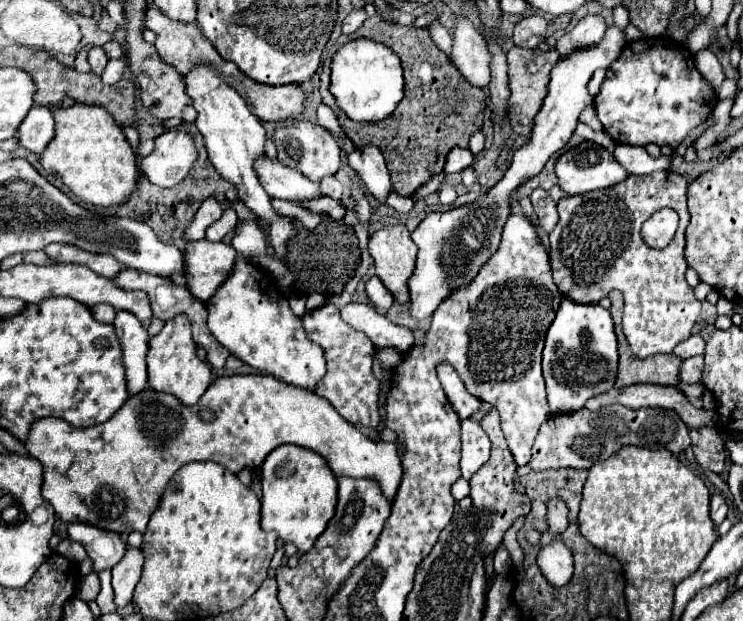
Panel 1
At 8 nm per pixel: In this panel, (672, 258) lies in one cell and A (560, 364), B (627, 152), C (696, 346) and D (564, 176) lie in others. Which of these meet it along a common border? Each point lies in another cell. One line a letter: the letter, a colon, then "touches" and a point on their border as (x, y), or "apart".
A: touches (579, 302)
B: touches (648, 173)
C: touches (680, 342)
D: touches (606, 187)

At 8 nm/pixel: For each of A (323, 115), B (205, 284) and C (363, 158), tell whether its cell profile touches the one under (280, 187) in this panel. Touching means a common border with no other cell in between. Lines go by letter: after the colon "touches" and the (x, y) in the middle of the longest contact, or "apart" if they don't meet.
A: apart
B: apart
C: apart

